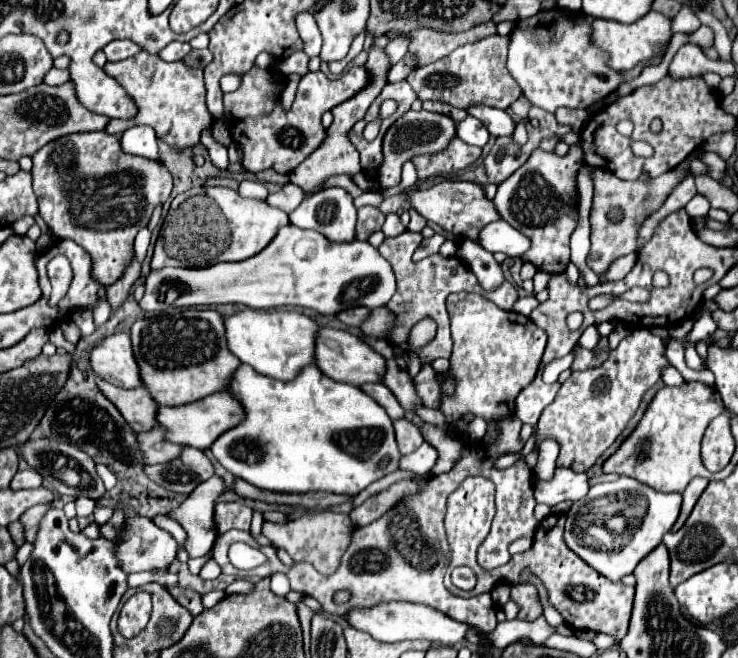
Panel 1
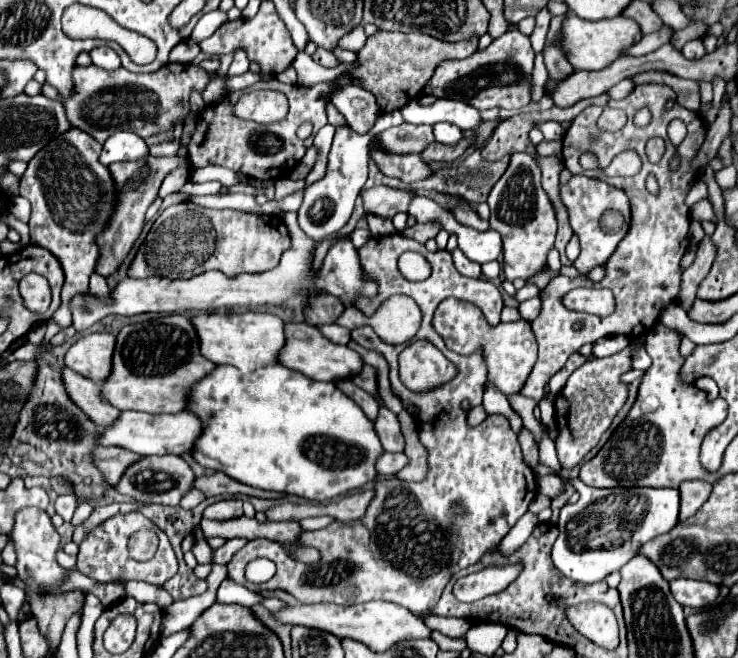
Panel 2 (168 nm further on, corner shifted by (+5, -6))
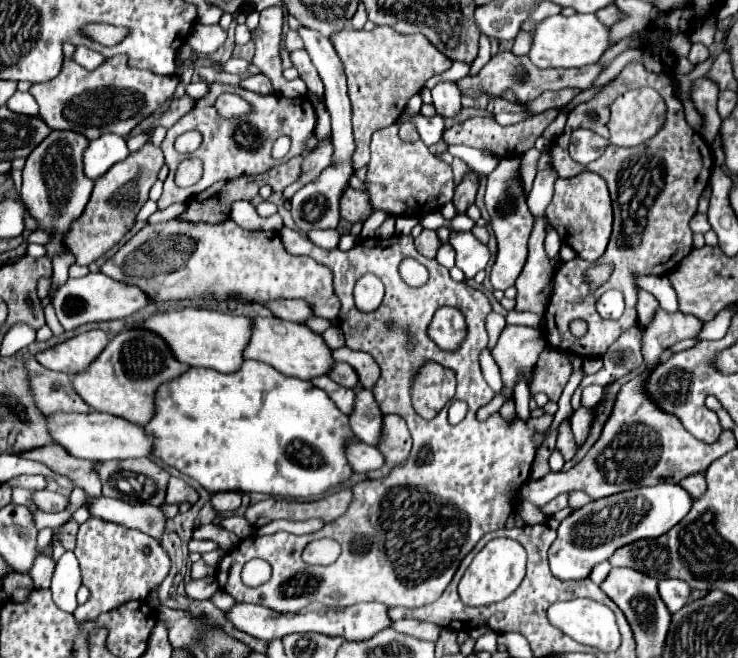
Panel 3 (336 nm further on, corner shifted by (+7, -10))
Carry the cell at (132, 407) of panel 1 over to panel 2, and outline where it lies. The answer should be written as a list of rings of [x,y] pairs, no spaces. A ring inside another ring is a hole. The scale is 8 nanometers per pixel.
[[[63,368],[63,384],[67,388],[67,396],[71,396],[71,402],[75,402],[77,408],[81,408],[87,418],[99,426],[107,428],[115,416],[119,416],[119,410],[101,400],[101,386],[93,380],[85,380],[77,372]]]

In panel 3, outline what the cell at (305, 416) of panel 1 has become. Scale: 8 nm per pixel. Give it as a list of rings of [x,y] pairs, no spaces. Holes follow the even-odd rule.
[[[245,360],[245,364],[241,366],[241,372],[233,372],[233,376],[225,376],[221,372],[213,372],[211,368],[191,368],[189,372],[185,372],[185,376],[163,384],[157,390],[155,404],[157,404],[157,412],[155,412],[153,420],[145,426],[145,430],[155,436],[153,456],[161,458],[169,466],[175,466],[179,472],[191,476],[193,480],[197,480],[199,484],[203,484],[205,488],[209,488],[213,492],[239,490],[239,492],[263,492],[263,494],[283,496],[283,498],[311,498],[311,496],[321,496],[321,494],[329,492],[331,488],[337,488],[337,486],[349,482],[353,478],[353,474],[355,474],[355,470],[347,462],[347,454],[345,454],[347,444],[357,440],[357,436],[353,434],[353,430],[349,426],[349,416],[343,414],[333,404],[333,400],[329,396],[325,396],[325,392],[321,388],[315,388],[307,380],[287,378],[281,372],[277,372],[275,368],[271,368],[269,364],[263,364],[259,360]]]

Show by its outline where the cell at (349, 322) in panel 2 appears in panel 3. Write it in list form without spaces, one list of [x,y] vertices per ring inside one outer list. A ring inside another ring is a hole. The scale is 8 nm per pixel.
[[[311,318],[311,320],[305,322],[305,326],[309,326],[309,328],[311,328],[313,332],[317,332],[317,334],[323,334],[327,328],[337,326],[337,322],[335,322],[335,320],[325,320],[325,318]]]

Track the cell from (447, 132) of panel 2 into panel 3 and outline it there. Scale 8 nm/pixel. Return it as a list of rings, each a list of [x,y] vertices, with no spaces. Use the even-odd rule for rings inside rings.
[[[419,114],[419,116],[415,118],[415,126],[417,126],[417,132],[419,132],[421,140],[425,142],[425,146],[437,144],[437,142],[443,138],[443,132],[445,132],[445,122],[443,122],[443,118],[439,118],[439,116],[425,118],[425,116]]]

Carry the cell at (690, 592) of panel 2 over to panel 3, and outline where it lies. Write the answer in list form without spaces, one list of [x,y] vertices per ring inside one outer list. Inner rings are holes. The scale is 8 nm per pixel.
[[[667,578],[667,580],[659,582],[659,594],[671,612],[677,612],[687,602],[691,602],[691,592],[693,592],[693,588],[685,580]]]

